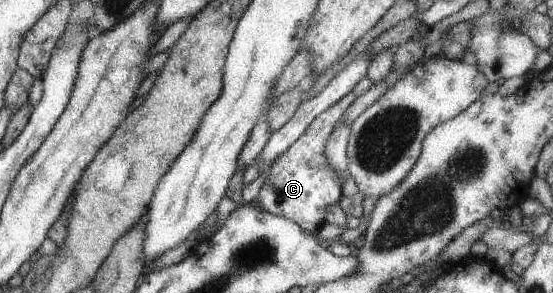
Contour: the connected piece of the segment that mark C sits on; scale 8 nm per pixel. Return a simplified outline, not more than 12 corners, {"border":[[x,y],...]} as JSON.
{"border":[[348,92],[275,159],[260,209],[316,234],[346,176],[325,157]]}

